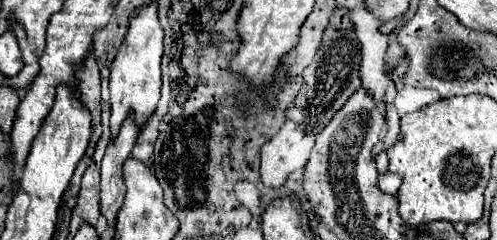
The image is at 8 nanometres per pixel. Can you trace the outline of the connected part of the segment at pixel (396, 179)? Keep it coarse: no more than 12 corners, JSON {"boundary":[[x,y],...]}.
{"boundary":[[390,174],[380,176],[380,190],[396,194],[402,176]]}

